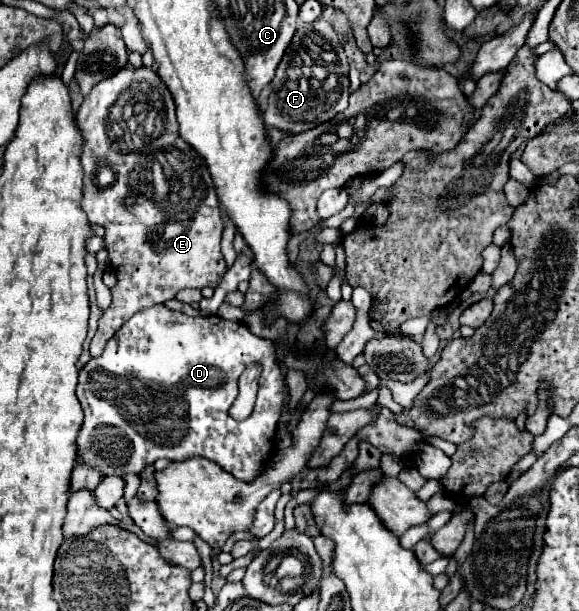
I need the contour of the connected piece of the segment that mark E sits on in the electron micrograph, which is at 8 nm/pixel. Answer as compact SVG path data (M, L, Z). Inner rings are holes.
M125 66L111 78L105 78L97 86L93 86L93 90L85 96L83 104L77 110L75 124L83 134L81 208L87 214L89 222L105 228L103 240L117 276L117 284L111 290L113 302L101 316L97 334L91 340L91 356L97 358L103 354L105 344L135 312L151 308L155 304L163 304L175 298L183 288L217 288L219 280L227 272L227 264L221 254L223 218L207 164L179 136L173 96L151 68ZM101 164L107 164L115 172L115 182L107 188L101 188L95 182L95 172Z

